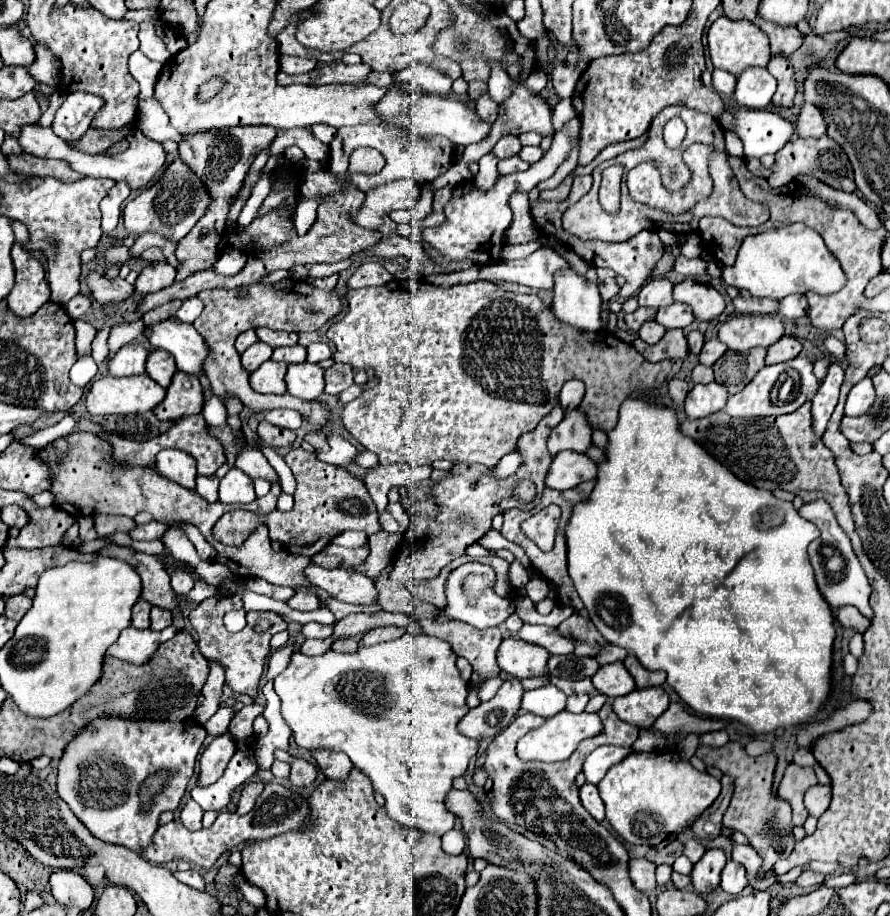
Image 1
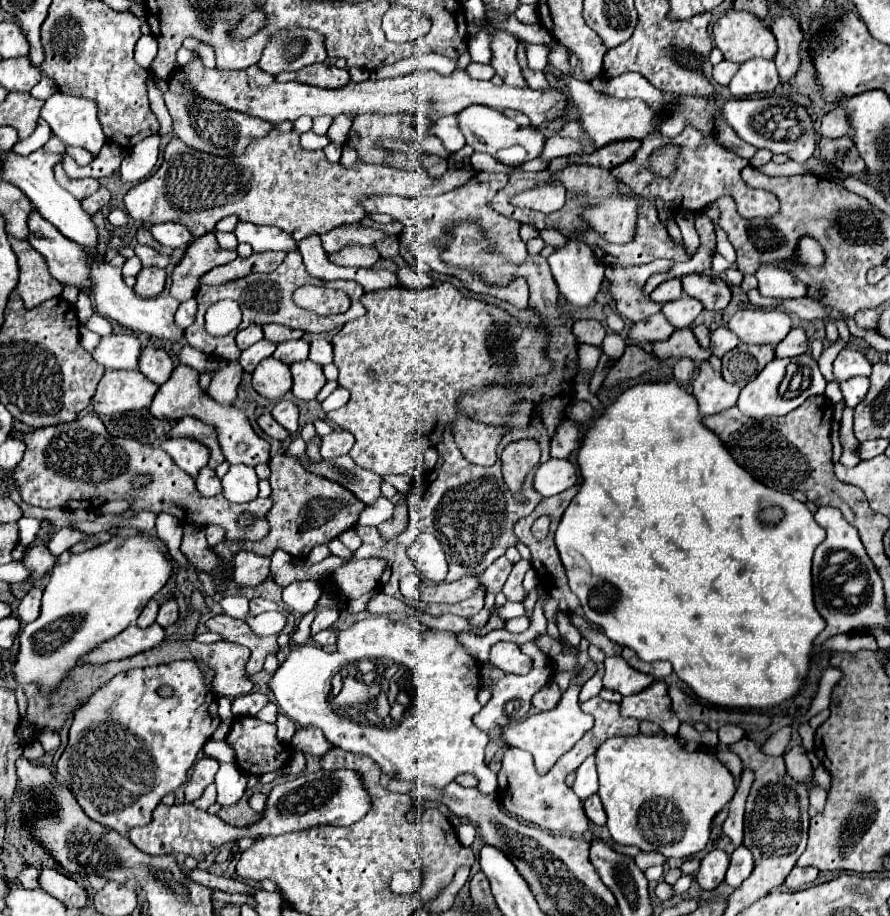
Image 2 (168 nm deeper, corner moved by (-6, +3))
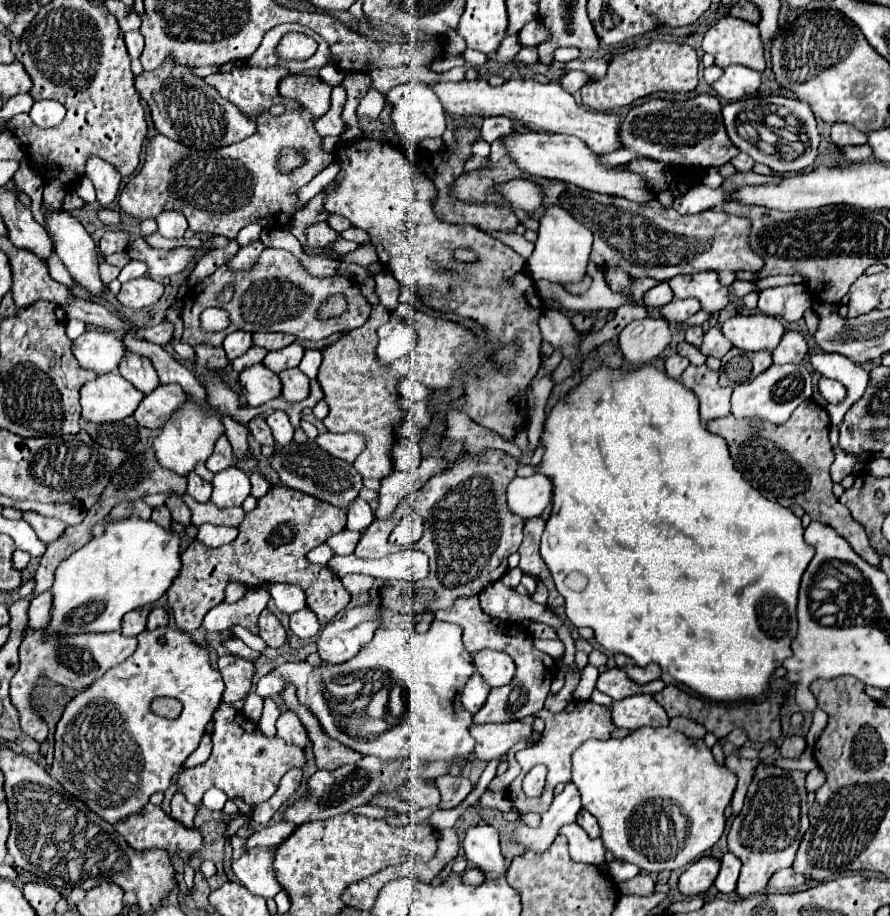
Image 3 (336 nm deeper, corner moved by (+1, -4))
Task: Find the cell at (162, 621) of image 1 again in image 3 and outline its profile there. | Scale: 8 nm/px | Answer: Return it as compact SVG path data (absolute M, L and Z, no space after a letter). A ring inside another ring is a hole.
M155 608L155 610L151 610L151 614L149 614L149 622L147 622L147 630L163 628L163 626L167 626L167 624L169 624L169 614L167 614L167 610L163 610L163 608Z

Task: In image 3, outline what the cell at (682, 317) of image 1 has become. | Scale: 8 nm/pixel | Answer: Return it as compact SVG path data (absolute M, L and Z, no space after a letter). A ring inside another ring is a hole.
M673 298L669 304L665 304L661 308L661 314L669 320L669 322L685 322L689 316L693 316L697 310L699 310L699 300L695 298L687 298L687 300L679 300L679 298Z

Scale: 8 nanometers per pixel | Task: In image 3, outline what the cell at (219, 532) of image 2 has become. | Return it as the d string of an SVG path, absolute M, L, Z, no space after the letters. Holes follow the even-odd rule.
M201 524L197 532L197 540L201 540L209 548L217 548L229 544L237 536L237 528L233 526L215 526L215 524Z

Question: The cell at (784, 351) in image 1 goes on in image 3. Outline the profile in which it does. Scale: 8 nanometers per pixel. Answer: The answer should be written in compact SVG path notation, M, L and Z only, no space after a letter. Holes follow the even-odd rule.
M785 332L779 346L773 350L773 364L787 364L787 362L803 362L809 346L803 334L799 332Z

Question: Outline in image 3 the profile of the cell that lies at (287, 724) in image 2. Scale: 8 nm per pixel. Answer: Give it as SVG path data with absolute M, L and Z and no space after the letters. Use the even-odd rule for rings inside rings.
M264 698L264 705L261 719L258 723L259 729L267 737L272 738L276 735L276 721L279 718L281 712L279 712L279 706L273 698Z

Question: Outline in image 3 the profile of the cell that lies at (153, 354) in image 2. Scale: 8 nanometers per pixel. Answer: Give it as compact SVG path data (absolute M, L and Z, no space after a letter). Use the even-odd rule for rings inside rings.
M125 352L121 364L119 364L119 374L129 380L137 390L143 394L151 394L159 386L159 376L151 364L149 358L137 356L135 352Z

